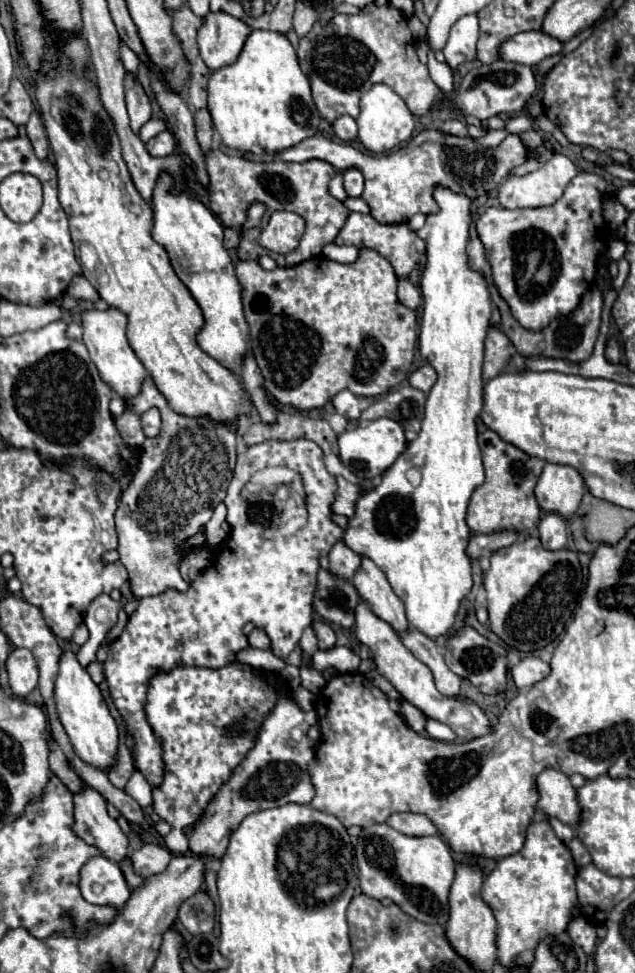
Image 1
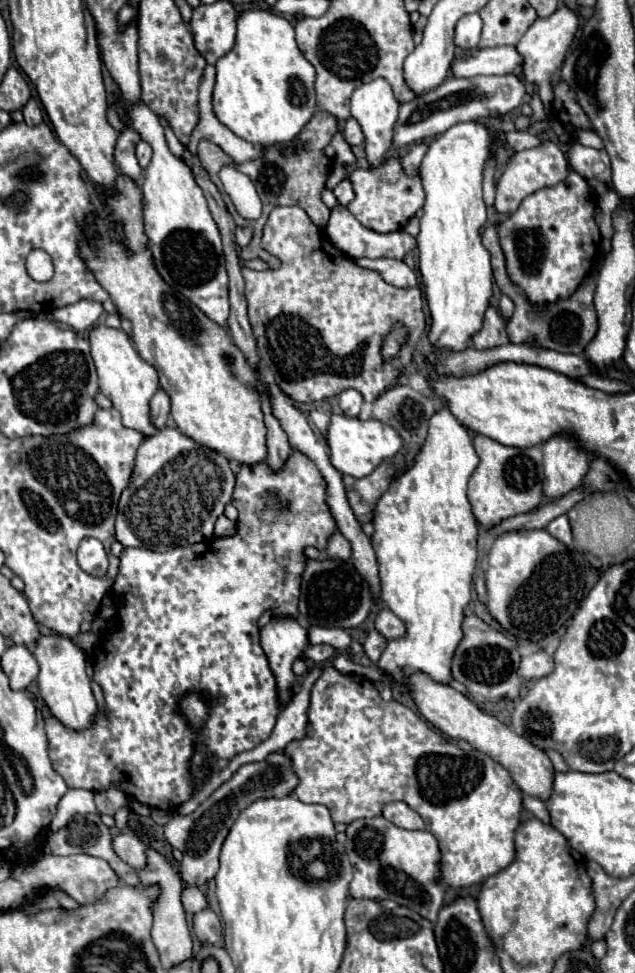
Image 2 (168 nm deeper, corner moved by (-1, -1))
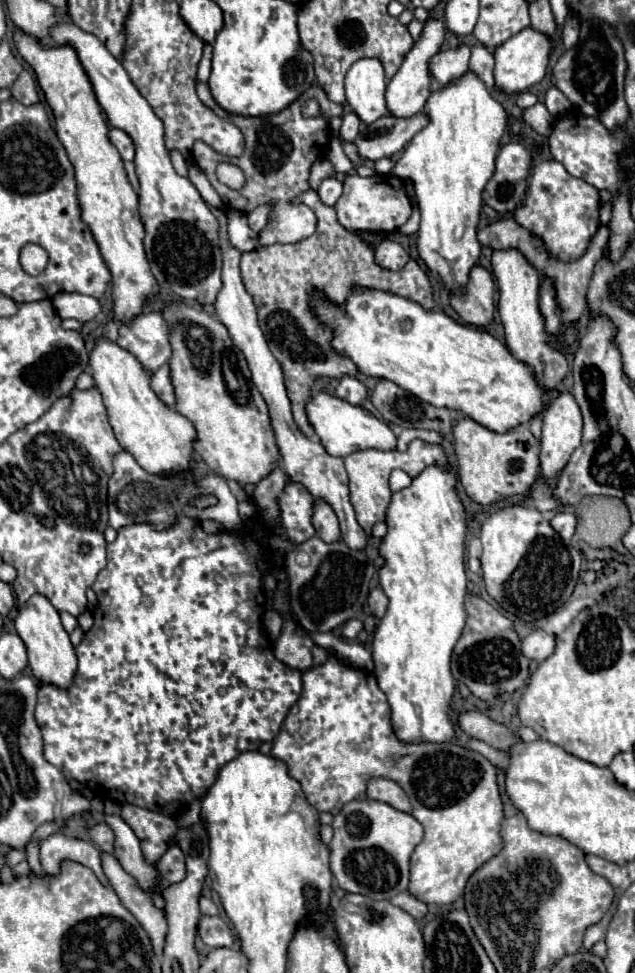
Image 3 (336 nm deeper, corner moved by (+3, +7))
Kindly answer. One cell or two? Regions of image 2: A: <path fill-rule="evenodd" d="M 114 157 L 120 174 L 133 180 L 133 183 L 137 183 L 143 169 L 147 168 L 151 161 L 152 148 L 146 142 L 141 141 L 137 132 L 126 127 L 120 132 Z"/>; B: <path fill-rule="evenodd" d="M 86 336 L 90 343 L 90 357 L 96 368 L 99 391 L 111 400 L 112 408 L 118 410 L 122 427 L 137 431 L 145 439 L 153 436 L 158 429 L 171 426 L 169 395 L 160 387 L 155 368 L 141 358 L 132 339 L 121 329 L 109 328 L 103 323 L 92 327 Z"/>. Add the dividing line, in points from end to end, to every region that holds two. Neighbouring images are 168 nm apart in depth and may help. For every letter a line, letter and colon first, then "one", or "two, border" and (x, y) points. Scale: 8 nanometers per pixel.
A: two, border (140, 141), (134, 146), (133, 151), (142, 169)
B: two, border (159, 386), (149, 401), (149, 412), (157, 429)

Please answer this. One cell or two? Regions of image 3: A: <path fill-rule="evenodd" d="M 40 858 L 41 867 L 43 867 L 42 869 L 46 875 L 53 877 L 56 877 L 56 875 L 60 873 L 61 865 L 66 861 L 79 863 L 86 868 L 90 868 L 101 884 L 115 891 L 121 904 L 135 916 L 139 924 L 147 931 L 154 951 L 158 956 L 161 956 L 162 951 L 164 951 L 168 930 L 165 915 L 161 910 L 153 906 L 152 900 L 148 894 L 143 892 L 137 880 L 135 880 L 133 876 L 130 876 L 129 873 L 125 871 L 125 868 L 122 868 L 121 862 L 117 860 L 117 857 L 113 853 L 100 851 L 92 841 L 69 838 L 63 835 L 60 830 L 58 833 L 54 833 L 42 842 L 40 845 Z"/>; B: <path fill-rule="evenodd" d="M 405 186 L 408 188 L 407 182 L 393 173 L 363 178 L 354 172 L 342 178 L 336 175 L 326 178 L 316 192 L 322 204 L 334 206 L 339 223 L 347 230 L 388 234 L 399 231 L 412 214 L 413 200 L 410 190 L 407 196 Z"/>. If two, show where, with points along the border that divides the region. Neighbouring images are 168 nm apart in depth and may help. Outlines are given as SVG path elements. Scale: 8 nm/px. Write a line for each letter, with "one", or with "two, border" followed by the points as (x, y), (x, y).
A: two, border (102, 851), (100, 853), (101, 866), (110, 886)
B: two, border (341, 178), (342, 192), (334, 205)

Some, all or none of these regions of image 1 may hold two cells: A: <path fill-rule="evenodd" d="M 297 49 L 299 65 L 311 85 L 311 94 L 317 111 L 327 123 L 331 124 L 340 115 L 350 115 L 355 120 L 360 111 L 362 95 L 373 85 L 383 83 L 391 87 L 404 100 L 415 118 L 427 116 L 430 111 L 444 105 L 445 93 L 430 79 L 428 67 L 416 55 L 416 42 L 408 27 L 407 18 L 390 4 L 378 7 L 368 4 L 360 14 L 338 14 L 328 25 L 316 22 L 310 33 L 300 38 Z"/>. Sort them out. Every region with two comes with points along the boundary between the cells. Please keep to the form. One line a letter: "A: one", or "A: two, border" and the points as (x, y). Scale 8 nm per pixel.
A: one

